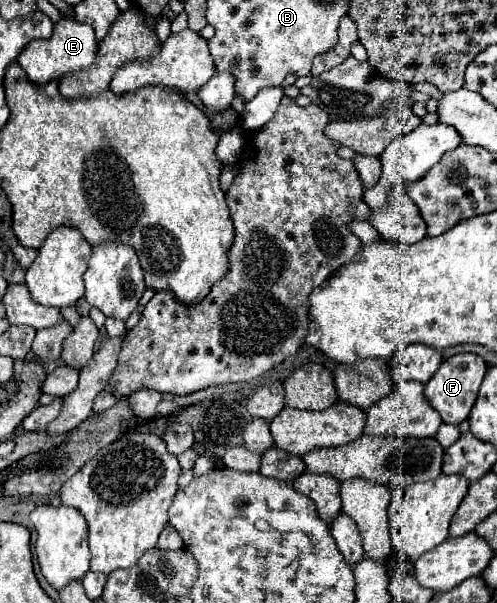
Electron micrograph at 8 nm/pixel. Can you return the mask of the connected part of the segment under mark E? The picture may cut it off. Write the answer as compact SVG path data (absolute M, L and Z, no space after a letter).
M62 16L60 22L54 24L54 32L50 38L46 40L32 40L18 56L18 64L22 66L22 70L26 72L30 82L36 84L44 84L50 80L60 80L64 74L74 72L78 68L86 68L92 64L96 54L96 36L94 36L94 28L90 28L88 24L78 22L76 18L70 16Z

